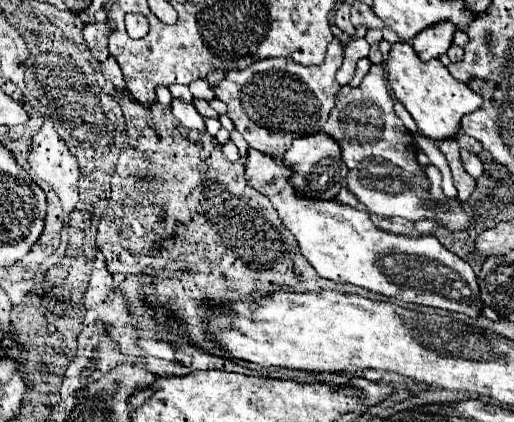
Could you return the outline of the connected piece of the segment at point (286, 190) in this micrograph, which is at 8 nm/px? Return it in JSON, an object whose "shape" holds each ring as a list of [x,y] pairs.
{"shape":[[[249,150],[245,164],[247,182],[271,200],[279,218],[291,230],[303,256],[319,276],[333,282],[349,282],[385,296],[395,296],[403,302],[461,312],[471,318],[481,316],[485,304],[481,302],[473,268],[449,252],[435,236],[413,238],[389,234],[375,228],[365,210],[357,210],[335,200],[305,200],[293,192],[289,176],[291,170],[283,164],[267,158],[267,154]]]}

